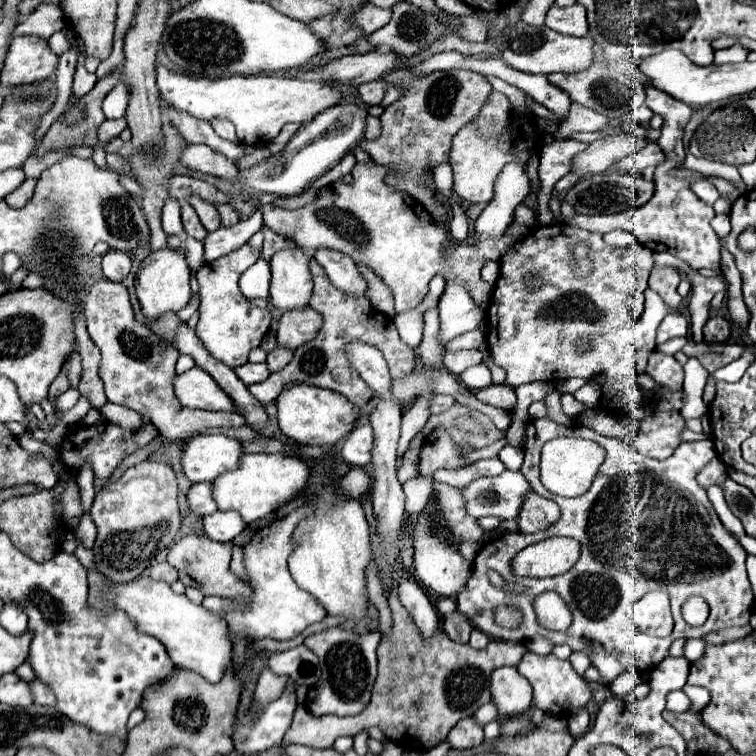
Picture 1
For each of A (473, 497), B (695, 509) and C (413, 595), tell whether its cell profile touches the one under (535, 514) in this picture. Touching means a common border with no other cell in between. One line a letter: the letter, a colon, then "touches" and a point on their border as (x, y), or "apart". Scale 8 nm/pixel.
A: touches (521, 502)
B: touches (550, 524)
C: apart

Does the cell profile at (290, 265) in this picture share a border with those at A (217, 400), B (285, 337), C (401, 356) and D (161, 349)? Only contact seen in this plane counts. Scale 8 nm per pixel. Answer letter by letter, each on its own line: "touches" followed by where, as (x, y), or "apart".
A: apart
B: touches (294, 308)
C: touches (312, 281)
D: apart

